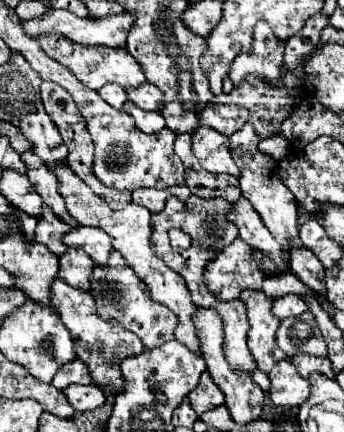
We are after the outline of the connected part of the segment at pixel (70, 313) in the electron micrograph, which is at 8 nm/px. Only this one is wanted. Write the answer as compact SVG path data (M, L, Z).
M54 280L52 284L52 302L58 306L60 318L72 336L76 358L86 364L92 380L98 384L112 384L114 390L120 392L124 386L124 378L120 376L120 362L124 358L138 356L144 350L144 346L140 344L140 338L120 328L120 324L116 324L114 320L112 322L100 320L100 316L96 314L92 296L76 288L68 288L68 284L64 284L62 280Z

